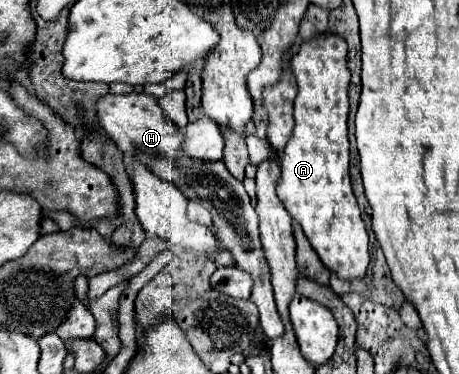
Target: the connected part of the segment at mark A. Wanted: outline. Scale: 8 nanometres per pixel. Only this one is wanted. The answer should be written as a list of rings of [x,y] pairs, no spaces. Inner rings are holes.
[[[325,35],[323,39],[305,41],[297,55],[291,59],[291,69],[299,83],[299,93],[295,97],[295,129],[281,155],[281,179],[277,185],[277,195],[289,215],[301,225],[311,247],[317,251],[323,265],[337,277],[351,281],[361,279],[369,265],[369,239],[367,229],[361,219],[357,199],[351,189],[349,179],[349,137],[347,137],[347,113],[349,113],[349,67],[347,67],[347,43],[343,37]]]

